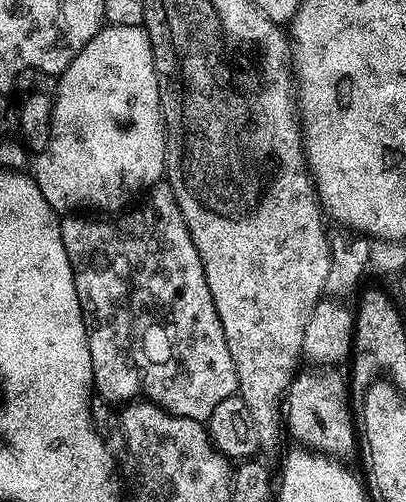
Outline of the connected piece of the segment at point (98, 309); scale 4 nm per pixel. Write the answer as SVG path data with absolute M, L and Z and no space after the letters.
M166 180L159 181L157 185L151 187L149 193L138 205L120 213L116 217L120 217L116 222L98 222L95 219L98 217L95 216L67 216L59 224L61 240L65 244L65 252L69 256L69 264L73 268L77 300L81 304L83 323L89 340L89 356L93 360L93 376L91 377L93 390L98 397L106 398L112 404L123 404L128 400L138 399L142 395L146 401L155 403L162 410L168 410L170 414L176 414L194 422L206 423L211 417L213 408L217 408L217 404L221 404L221 400L232 397L239 388L237 372L229 354L225 332L221 328L221 320L217 316L217 308L213 304L209 284L205 280L205 268L201 264L201 256L189 236L185 220L181 216L181 208L173 196L169 183Z

